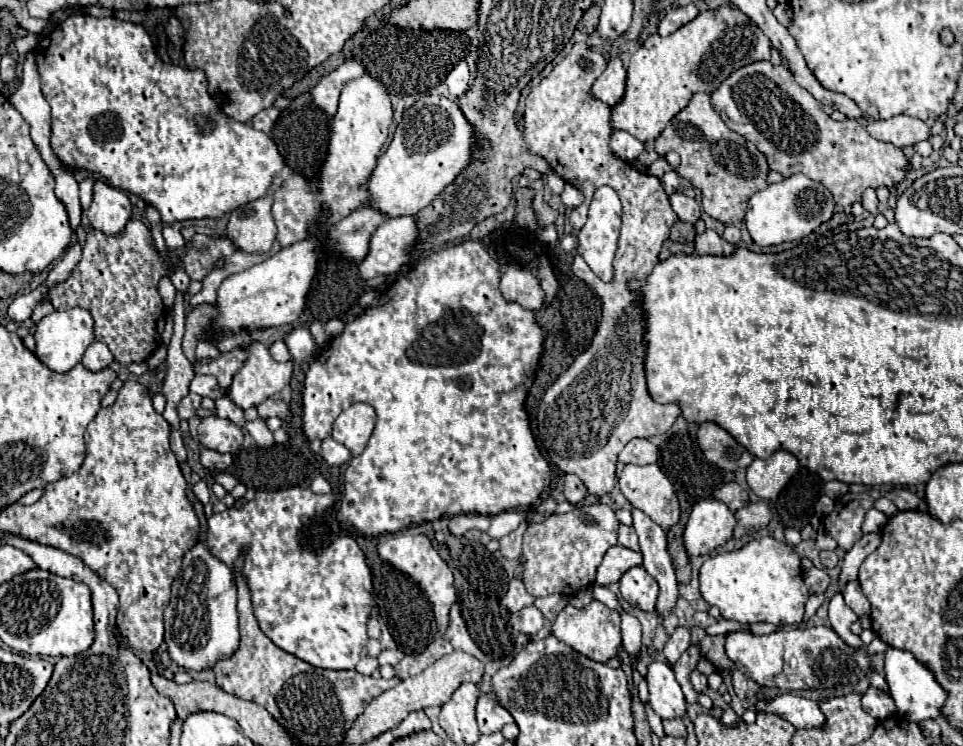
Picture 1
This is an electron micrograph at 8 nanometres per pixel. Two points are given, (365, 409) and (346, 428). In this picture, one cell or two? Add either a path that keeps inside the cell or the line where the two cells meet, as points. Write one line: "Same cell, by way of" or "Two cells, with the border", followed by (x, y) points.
Same cell, by way of (353, 432)

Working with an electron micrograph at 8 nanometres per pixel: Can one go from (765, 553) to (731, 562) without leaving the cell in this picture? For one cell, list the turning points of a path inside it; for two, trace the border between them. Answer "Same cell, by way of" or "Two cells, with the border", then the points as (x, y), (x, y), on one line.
Same cell, by way of (754, 561)

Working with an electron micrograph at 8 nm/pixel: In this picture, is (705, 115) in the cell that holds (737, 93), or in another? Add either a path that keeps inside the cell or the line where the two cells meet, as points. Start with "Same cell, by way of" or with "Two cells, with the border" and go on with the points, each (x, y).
Two cells, with the border (710, 95), (713, 108), (727, 120), (728, 127), (733, 132), (744, 136), (749, 142), (755, 144), (756, 147)

